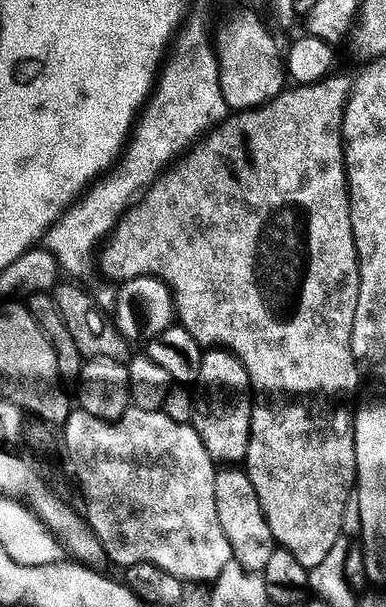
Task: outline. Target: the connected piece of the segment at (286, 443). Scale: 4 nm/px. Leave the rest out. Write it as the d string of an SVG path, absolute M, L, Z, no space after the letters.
M333 74L318 84L286 90L283 95L251 112L233 115L143 193L140 201L144 201L138 206L136 204L116 224L110 236L112 245L104 252L106 275L113 276L119 282L135 280L137 276L154 276L164 281L172 290L179 323L187 332L202 346L219 346L233 352L246 366L254 397L246 471L250 482L254 482L258 502L262 502L262 514L266 514L266 522L270 522L270 534L274 534L279 547L290 550L290 554L294 554L294 558L298 558L298 562L302 562L306 569L321 565L329 557L334 542L345 535L344 519L348 516L348 499L351 496L353 499L357 491L354 409L357 407L356 391L360 388L362 369L354 358L352 339L360 293L360 259L352 225L352 200L348 196L348 167L344 164L346 145L343 134L344 112L352 97L353 85L352 76Z

